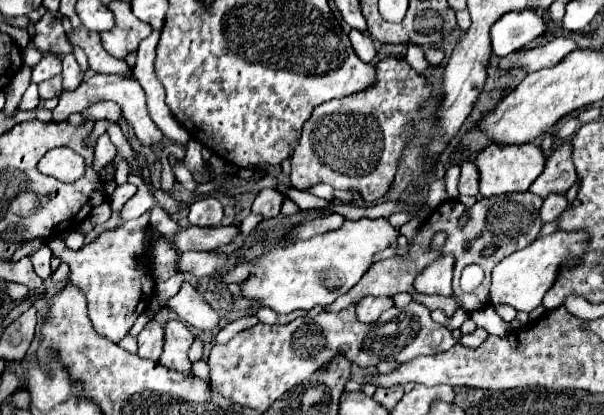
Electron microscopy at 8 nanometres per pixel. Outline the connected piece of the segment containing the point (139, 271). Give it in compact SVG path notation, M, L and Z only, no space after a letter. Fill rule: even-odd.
M150 212L126 222L120 228L102 232L92 244L80 248L78 252L68 250L62 238L48 240L52 254L70 264L70 278L76 278L76 282L84 286L84 294L88 298L88 314L96 334L116 344L128 334L136 318L148 310L150 296L154 292L154 282L148 274L144 254L144 236L148 224Z

